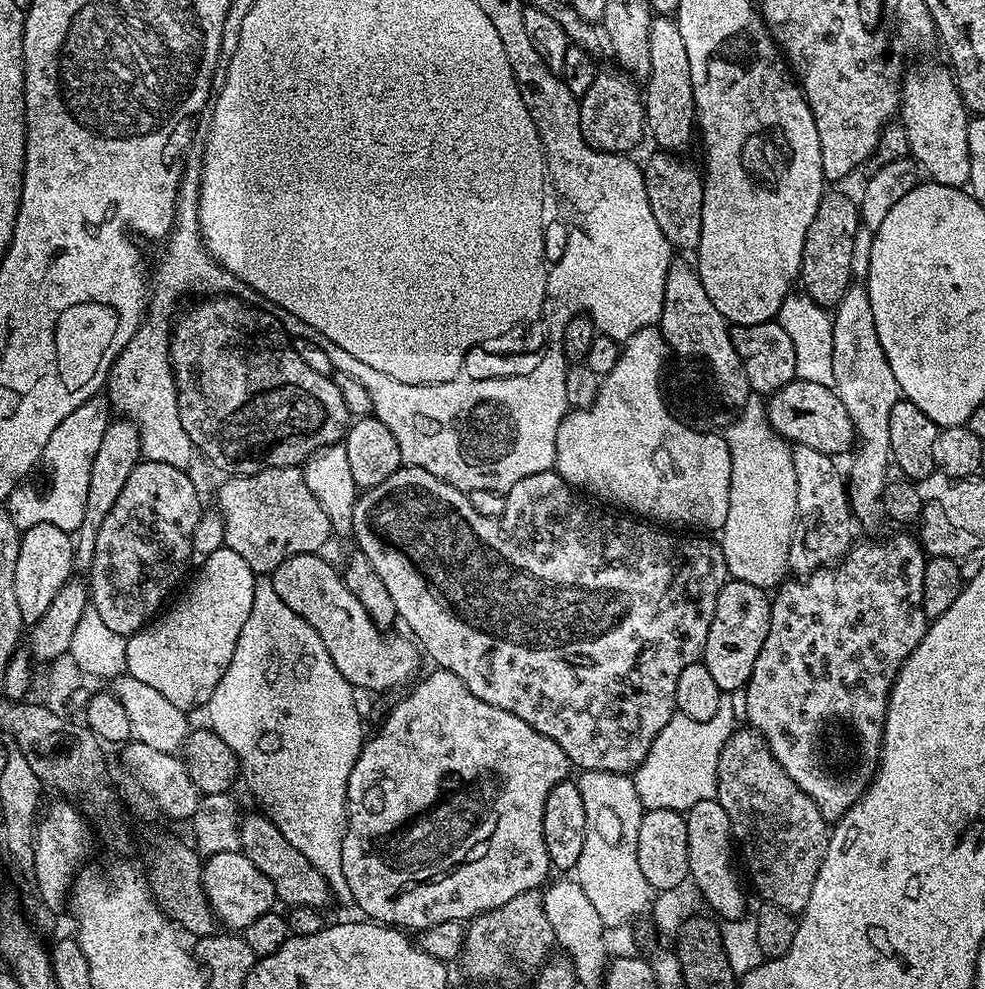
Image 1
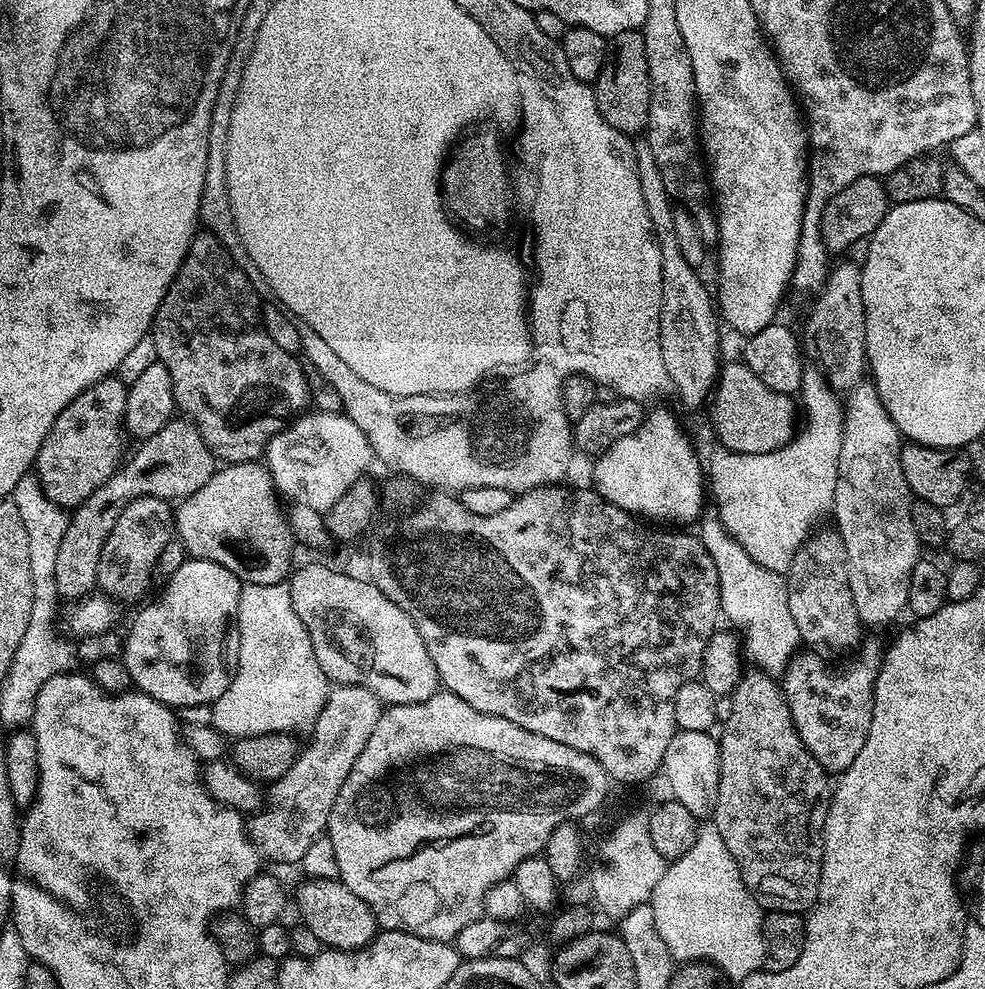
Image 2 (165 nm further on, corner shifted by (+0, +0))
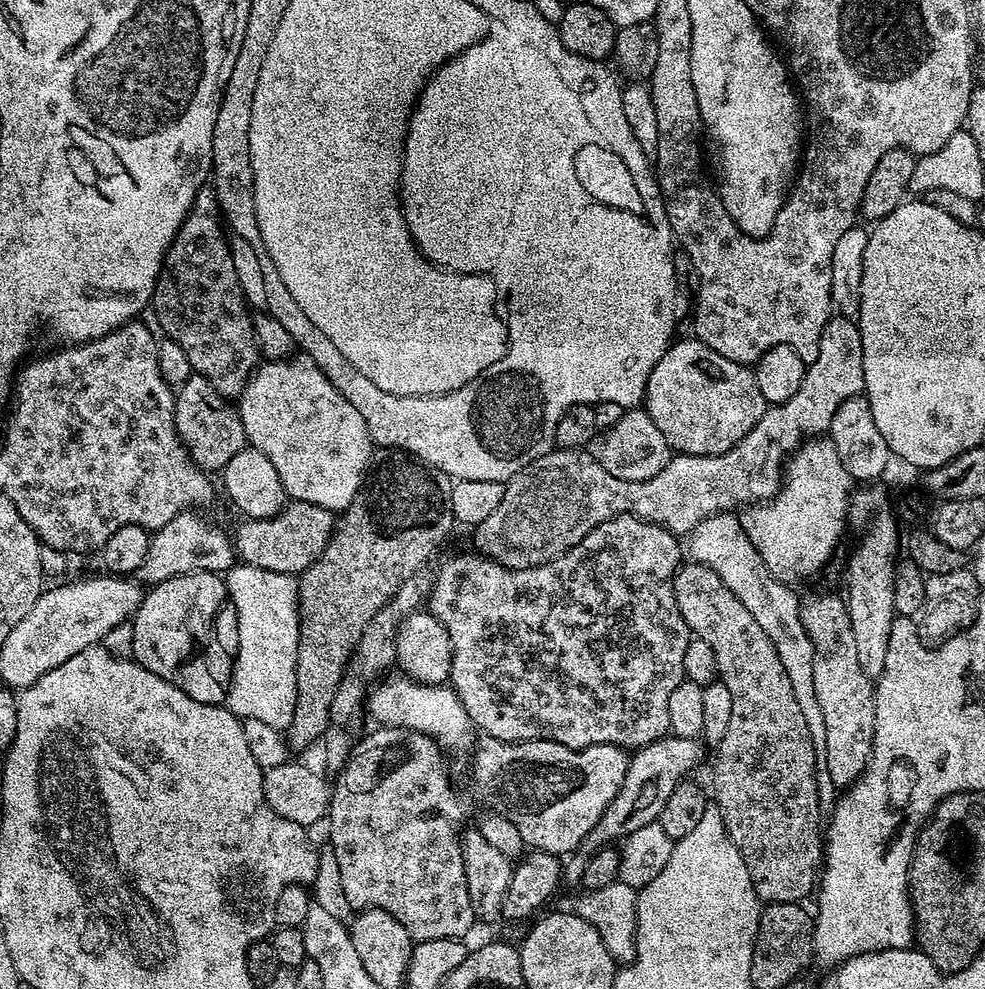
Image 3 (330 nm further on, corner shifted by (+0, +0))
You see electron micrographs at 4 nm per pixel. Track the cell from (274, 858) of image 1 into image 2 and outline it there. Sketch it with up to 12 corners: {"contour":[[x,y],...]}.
{"contour":[[339,878],[296,892],[303,927],[325,949],[357,952],[376,915]]}

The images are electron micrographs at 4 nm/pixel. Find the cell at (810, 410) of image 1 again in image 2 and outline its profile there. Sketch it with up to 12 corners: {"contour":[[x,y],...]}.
{"contour":[[742,362],[719,369],[712,428],[766,454],[798,431],[798,404]]}

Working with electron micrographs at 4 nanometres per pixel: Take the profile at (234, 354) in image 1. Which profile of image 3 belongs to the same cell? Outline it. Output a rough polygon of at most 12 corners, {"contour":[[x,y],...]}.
{"contour":[[215,191],[164,256],[150,312],[236,398],[262,357]]}

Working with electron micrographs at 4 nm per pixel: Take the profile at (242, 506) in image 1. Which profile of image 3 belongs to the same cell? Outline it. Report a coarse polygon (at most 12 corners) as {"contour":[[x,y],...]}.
{"contour":[[196,510],[151,533],[145,585],[224,574],[233,537]]}

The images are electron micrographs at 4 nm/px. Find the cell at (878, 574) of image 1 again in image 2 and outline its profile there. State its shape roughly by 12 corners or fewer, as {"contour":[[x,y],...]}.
{"contour":[[882,644],[831,668],[797,651],[782,675],[794,726],[829,774],[870,734]]}

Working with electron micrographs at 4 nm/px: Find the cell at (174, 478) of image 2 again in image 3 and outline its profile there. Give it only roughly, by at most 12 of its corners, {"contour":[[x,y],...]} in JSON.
{"contour":[[192,374],[174,422],[197,468],[219,473],[246,446],[240,413]]}

